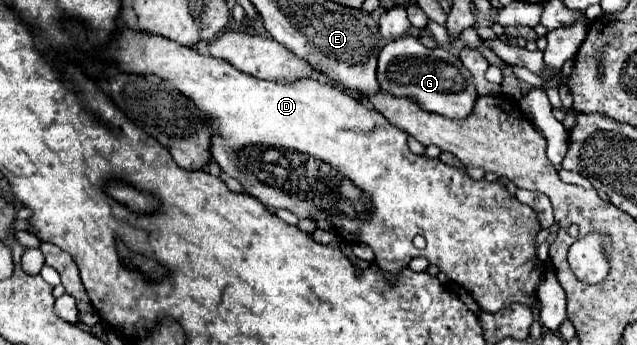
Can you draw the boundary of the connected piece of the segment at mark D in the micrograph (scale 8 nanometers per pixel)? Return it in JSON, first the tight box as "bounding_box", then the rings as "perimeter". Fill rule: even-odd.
{"bounding_box":[102,28,542,314],"perimeter":[[[128,28],[114,36],[110,48],[102,52],[102,58],[118,64],[124,72],[156,74],[194,100],[210,116],[210,126],[216,132],[212,136],[212,158],[224,174],[236,178],[246,194],[270,210],[286,208],[298,218],[328,220],[350,244],[368,244],[374,250],[374,262],[392,284],[412,258],[424,256],[452,282],[464,286],[484,312],[494,314],[514,302],[532,308],[538,302],[536,286],[542,274],[542,262],[536,256],[536,234],[540,232],[536,212],[518,202],[502,182],[472,180],[464,170],[446,166],[438,158],[412,154],[406,132],[392,126],[380,112],[364,106],[348,92],[318,78],[306,78],[294,84],[258,80],[210,54],[198,54],[194,48],[178,46],[162,36],[132,32]],[[416,234],[426,238],[424,250],[414,248],[412,238]]]}

